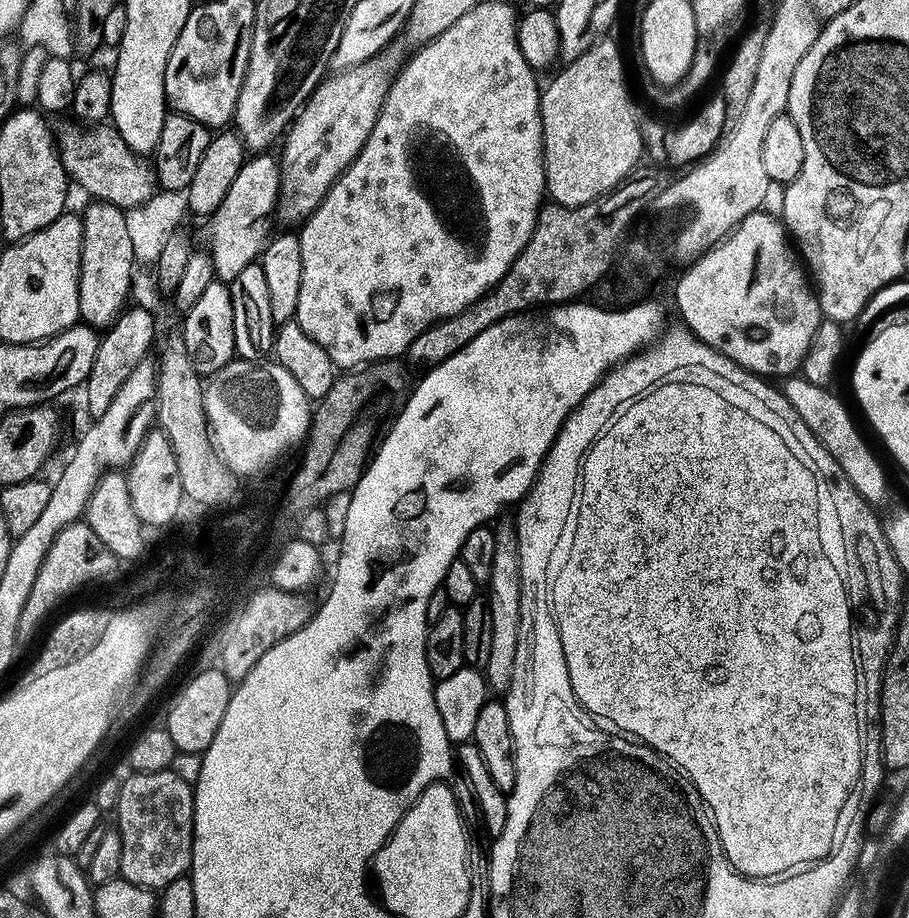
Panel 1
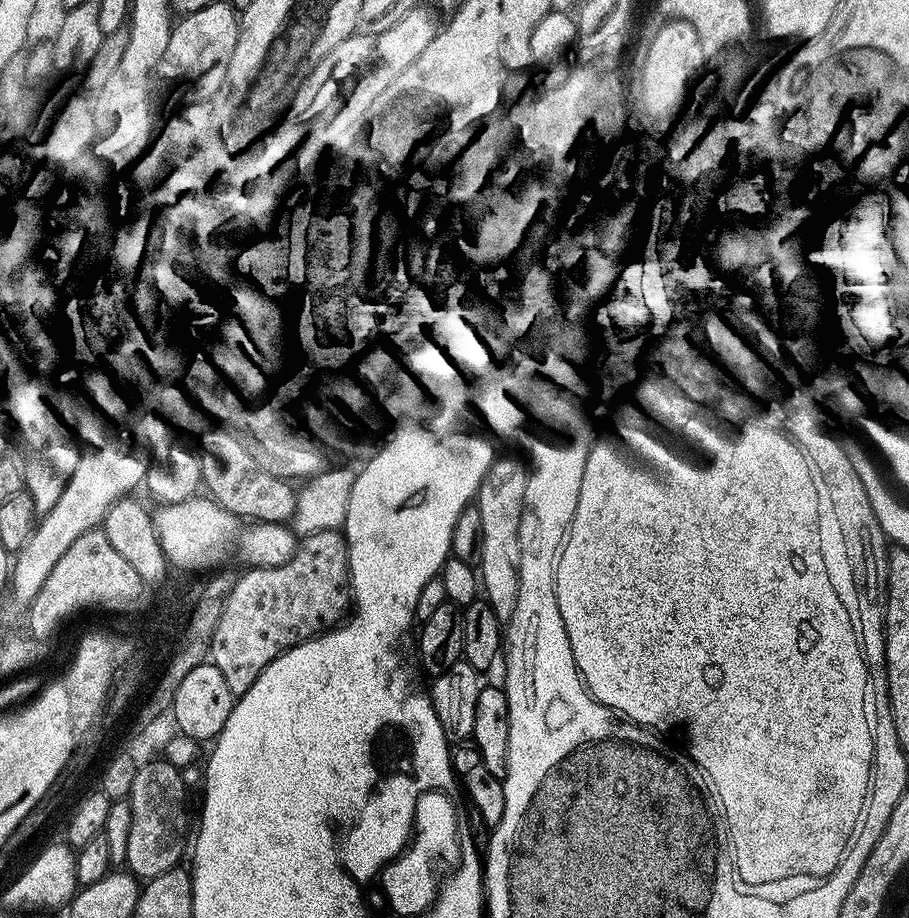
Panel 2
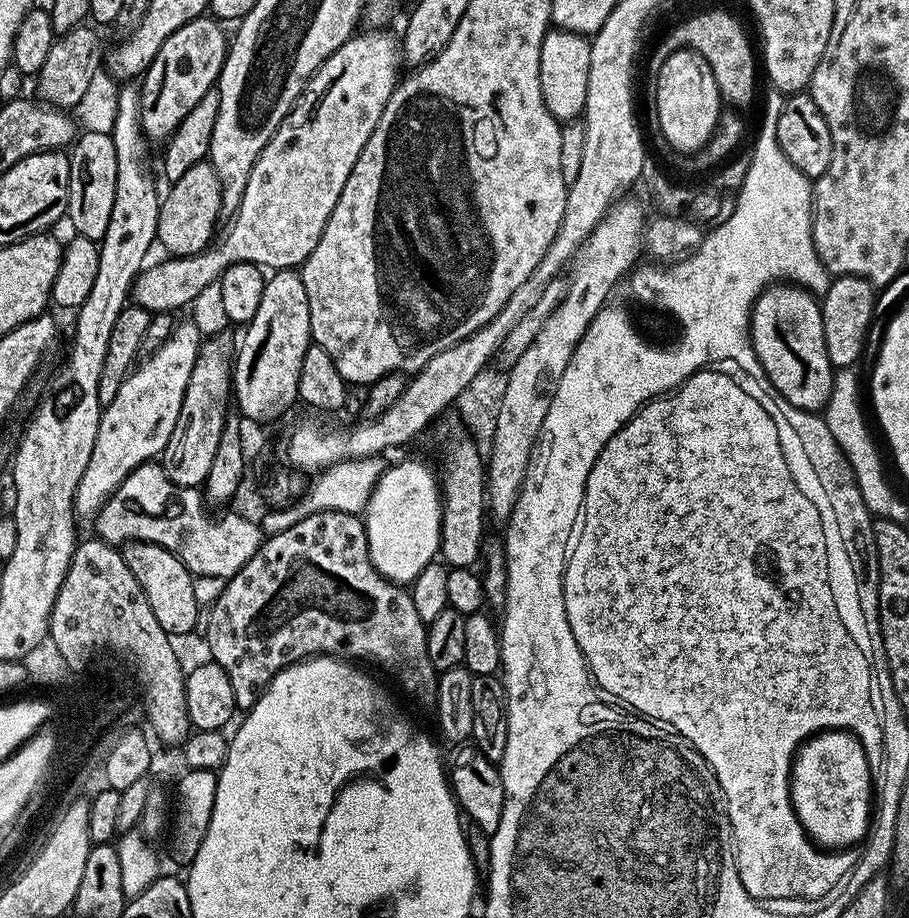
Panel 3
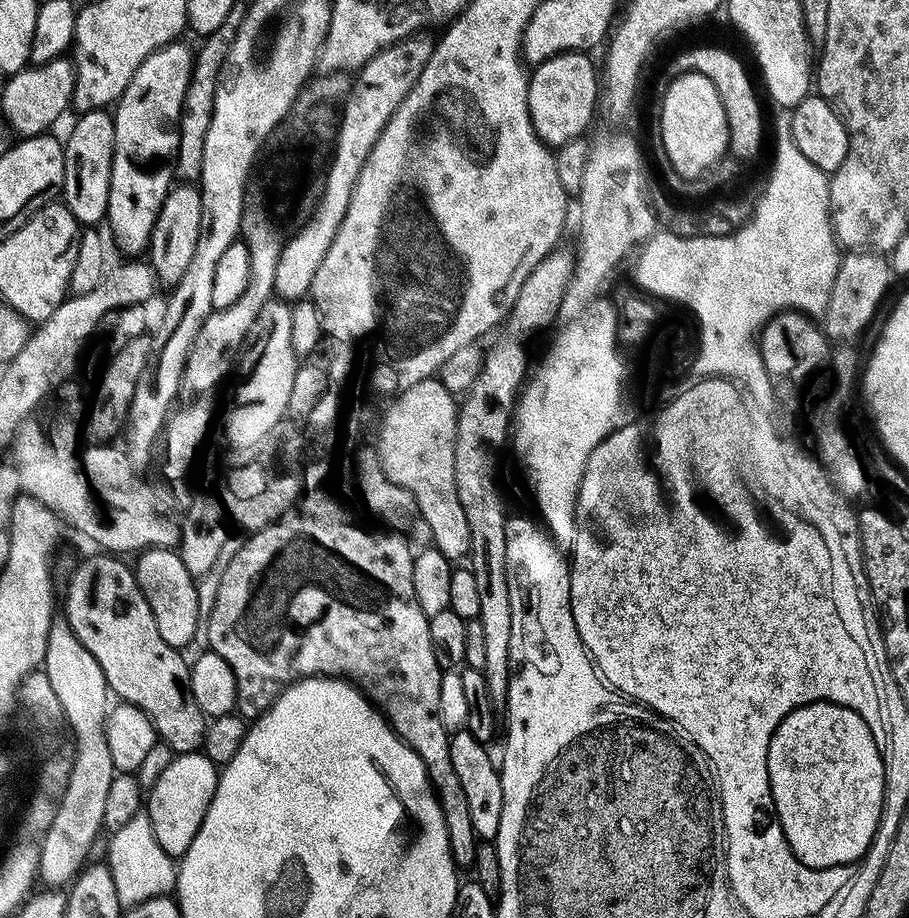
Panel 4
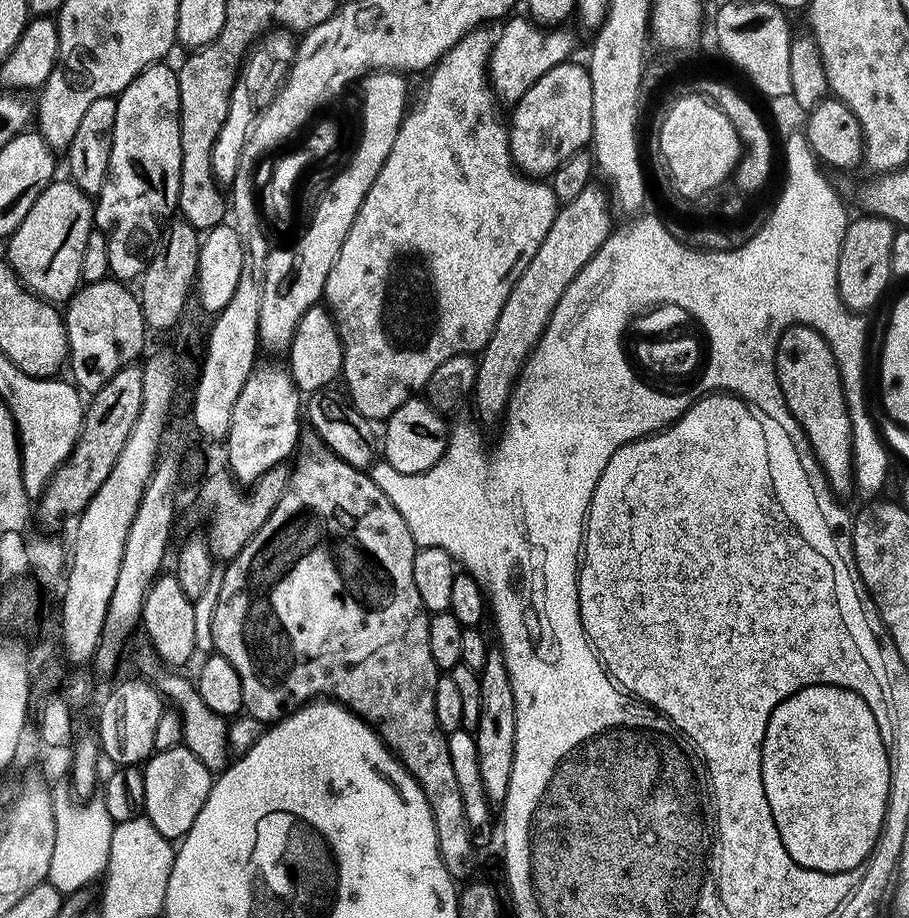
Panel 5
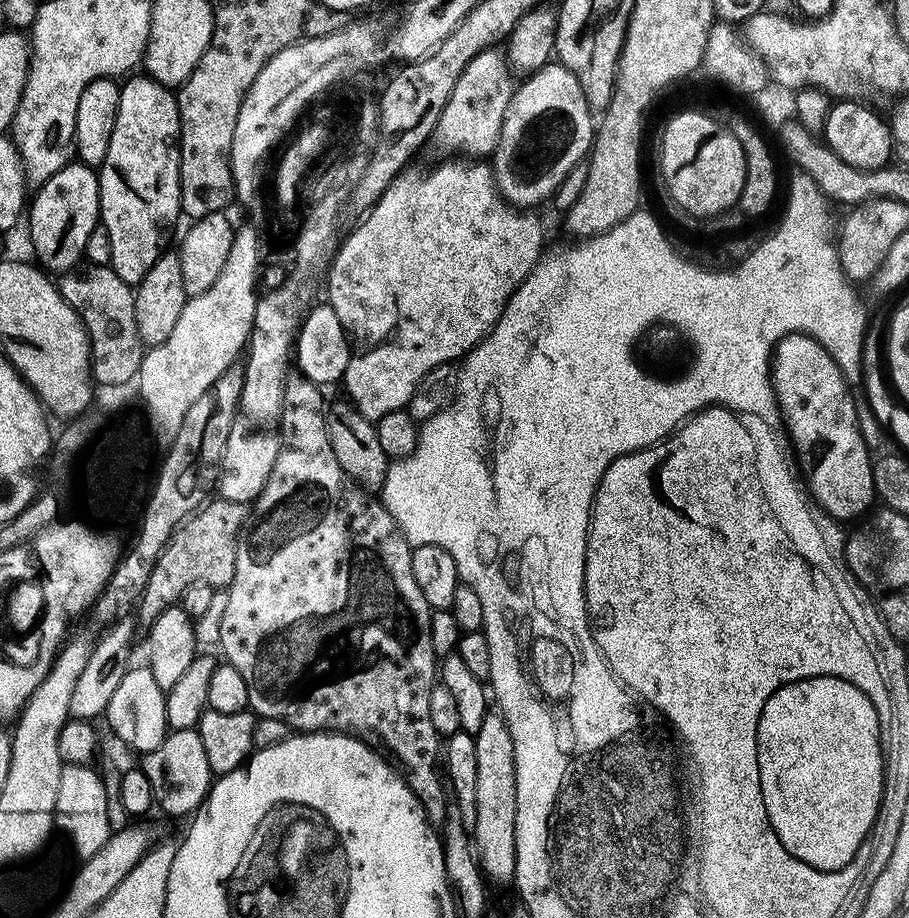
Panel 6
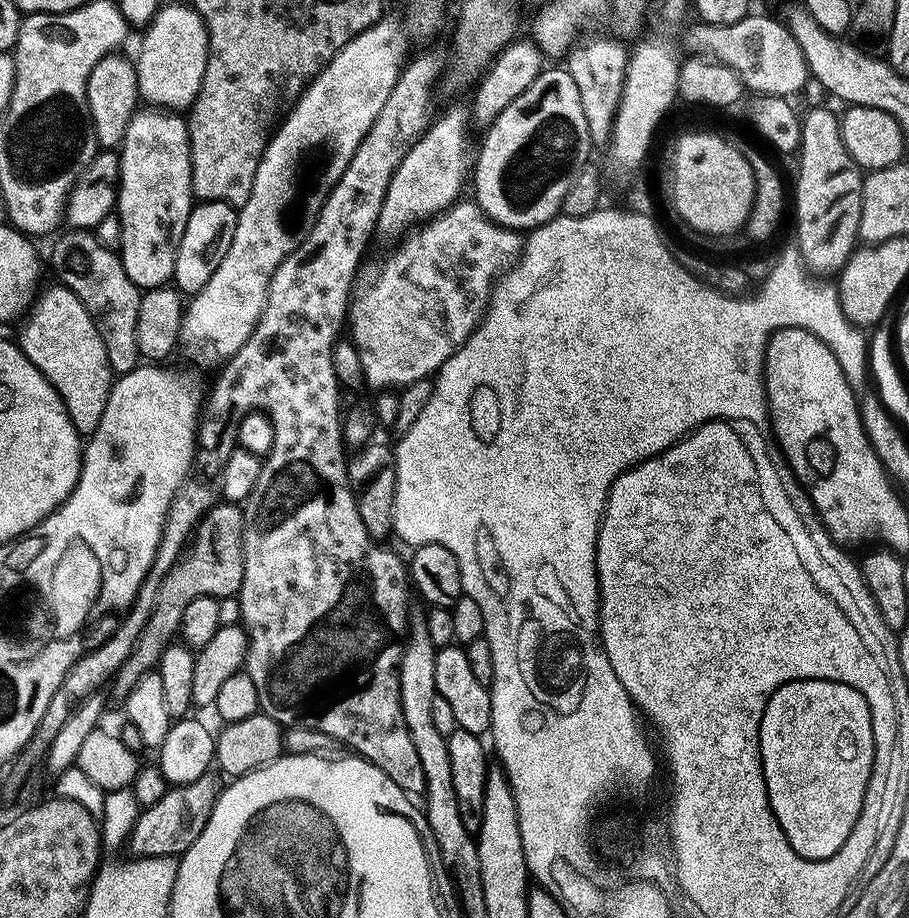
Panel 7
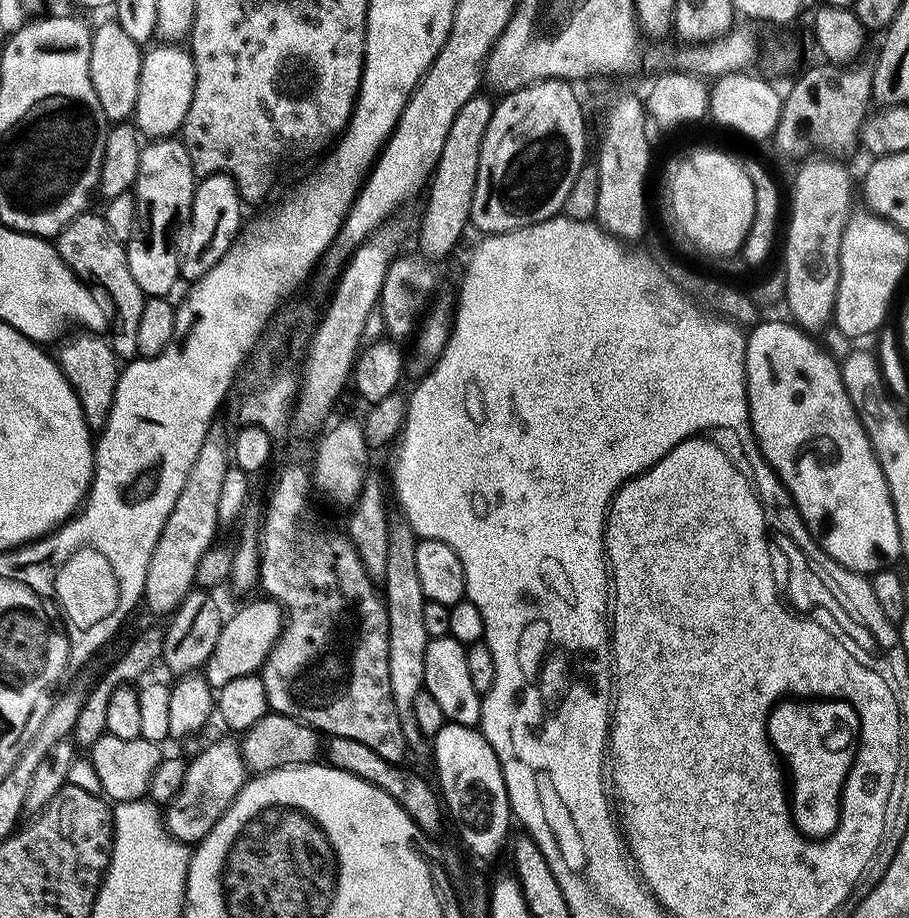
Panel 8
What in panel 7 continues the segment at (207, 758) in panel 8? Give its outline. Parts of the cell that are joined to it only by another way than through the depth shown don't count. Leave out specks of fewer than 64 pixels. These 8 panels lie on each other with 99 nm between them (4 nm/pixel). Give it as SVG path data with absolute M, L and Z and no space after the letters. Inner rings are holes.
M204 775L189 784L177 784L169 787L162 799L154 802L154 806L143 809L136 819L132 833L128 835L126 848L133 857L142 856L183 856L194 842L198 842L198 834L206 830L206 822L210 822L210 814L216 805L218 787L211 780L211 775Z

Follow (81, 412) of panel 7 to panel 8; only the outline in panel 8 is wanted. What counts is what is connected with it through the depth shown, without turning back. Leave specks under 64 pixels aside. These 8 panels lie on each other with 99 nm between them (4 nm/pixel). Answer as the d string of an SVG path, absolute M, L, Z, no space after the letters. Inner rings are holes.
M80 330L75 334L65 335L59 341L58 347L60 349L54 352L54 359L74 390L89 429L104 428L110 414L110 406L114 402L114 390L118 386L122 367L121 361L114 354L111 343L103 335Z

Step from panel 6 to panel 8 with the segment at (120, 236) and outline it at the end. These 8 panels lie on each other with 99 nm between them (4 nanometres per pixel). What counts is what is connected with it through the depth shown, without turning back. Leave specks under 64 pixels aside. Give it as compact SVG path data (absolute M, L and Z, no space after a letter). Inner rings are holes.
M167 138L167 139L153 139L151 142L145 143L140 149L140 161L138 162L138 174L136 175L136 182L134 185L134 195L136 197L136 231L132 233L132 239L127 241L126 247L128 249L128 261L130 262L130 274L134 274L134 282L138 282L138 286L144 292L145 297L148 298L164 298L169 295L168 291L175 286L176 283L181 283L182 277L180 274L180 261L182 259L182 241L186 236L186 229L188 227L188 219L192 216L192 199L196 193L196 186L198 177L193 172L190 166L190 154L186 150L183 139Z

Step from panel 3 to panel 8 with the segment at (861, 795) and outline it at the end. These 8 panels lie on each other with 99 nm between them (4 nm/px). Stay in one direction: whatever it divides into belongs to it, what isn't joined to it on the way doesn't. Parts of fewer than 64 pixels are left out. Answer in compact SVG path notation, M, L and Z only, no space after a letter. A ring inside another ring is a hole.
M785 698L765 712L764 728L788 768L792 819L809 839L828 836L837 826L841 790L855 756L856 711L838 700Z

